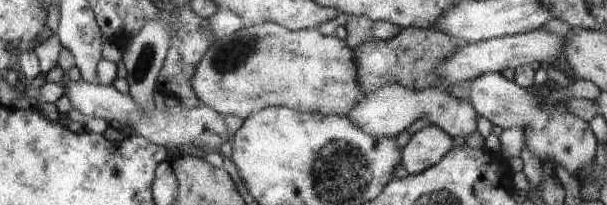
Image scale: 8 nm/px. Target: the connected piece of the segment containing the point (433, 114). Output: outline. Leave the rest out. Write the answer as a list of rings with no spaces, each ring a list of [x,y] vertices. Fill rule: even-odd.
[[[386,84],[365,94],[362,102],[354,104],[354,108],[348,110],[347,117],[354,126],[377,139],[400,137],[402,132],[420,119],[426,119],[430,126],[438,126],[450,138],[460,136],[466,140],[468,135],[478,130],[477,113],[471,102],[450,96],[441,84],[424,90],[412,90],[402,84]]]

